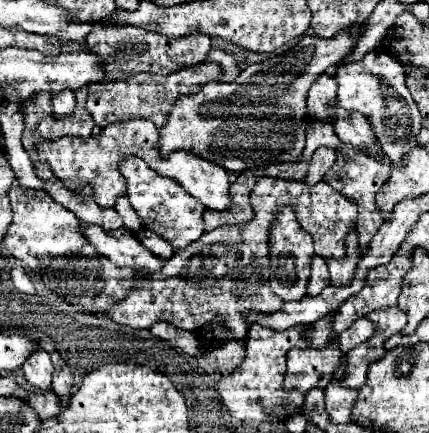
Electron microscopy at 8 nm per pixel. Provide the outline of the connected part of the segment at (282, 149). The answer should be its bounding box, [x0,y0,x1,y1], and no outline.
[160,32,358,174]

